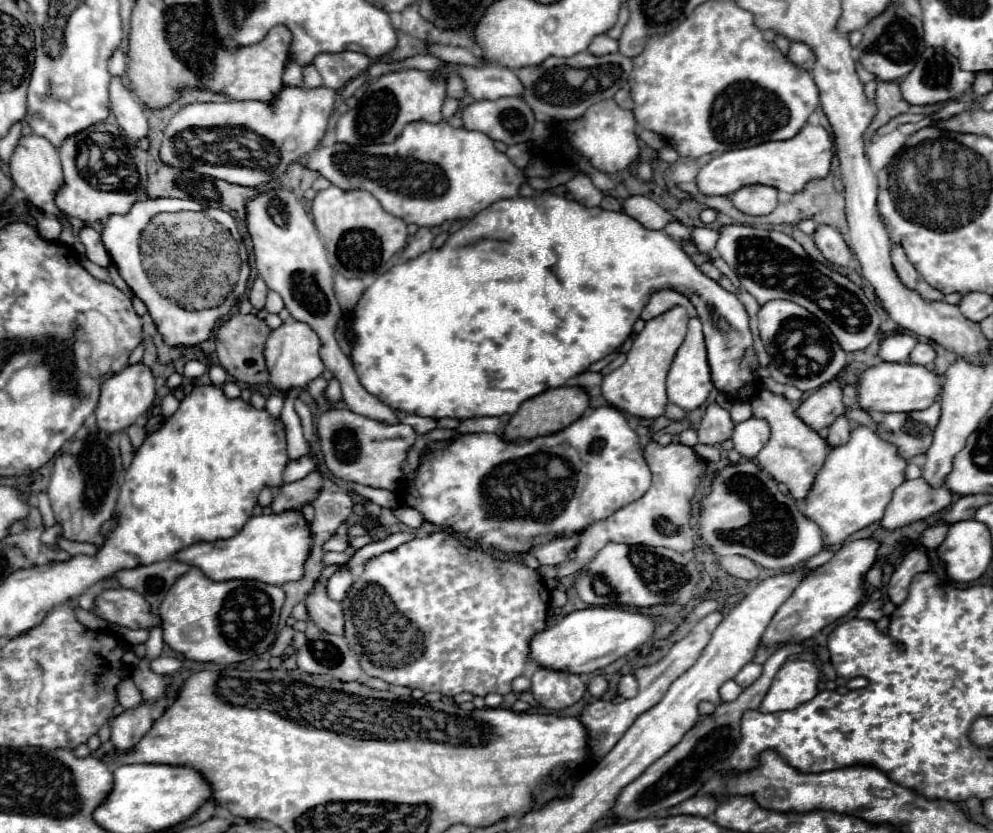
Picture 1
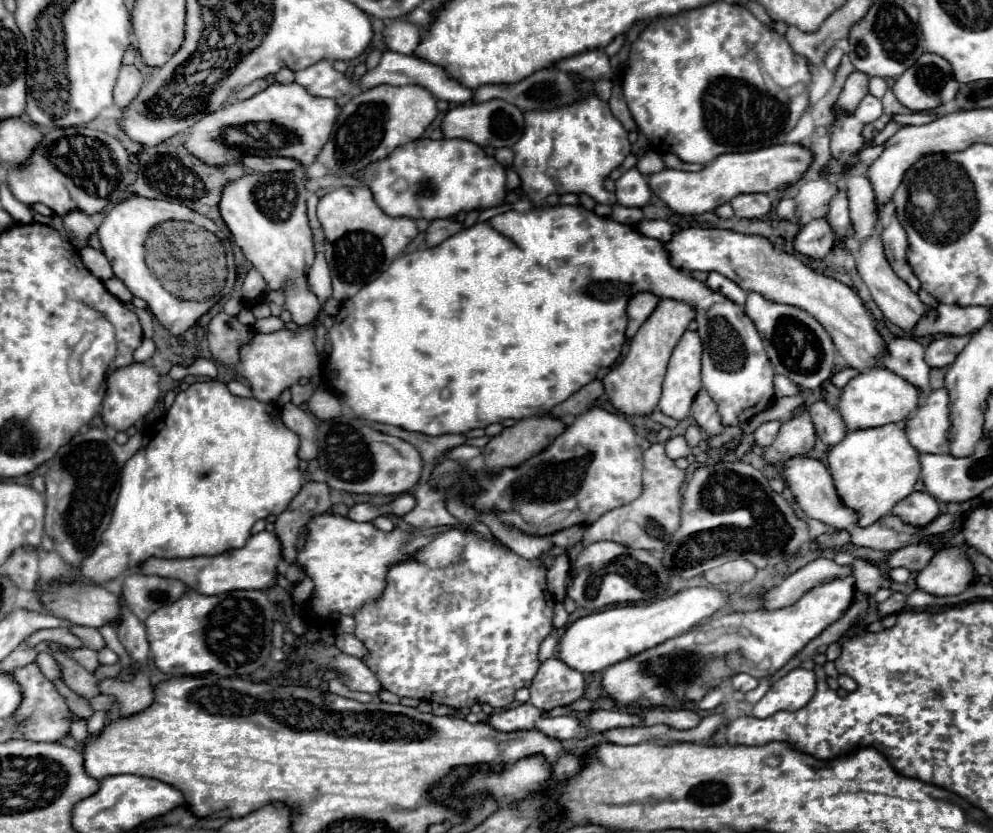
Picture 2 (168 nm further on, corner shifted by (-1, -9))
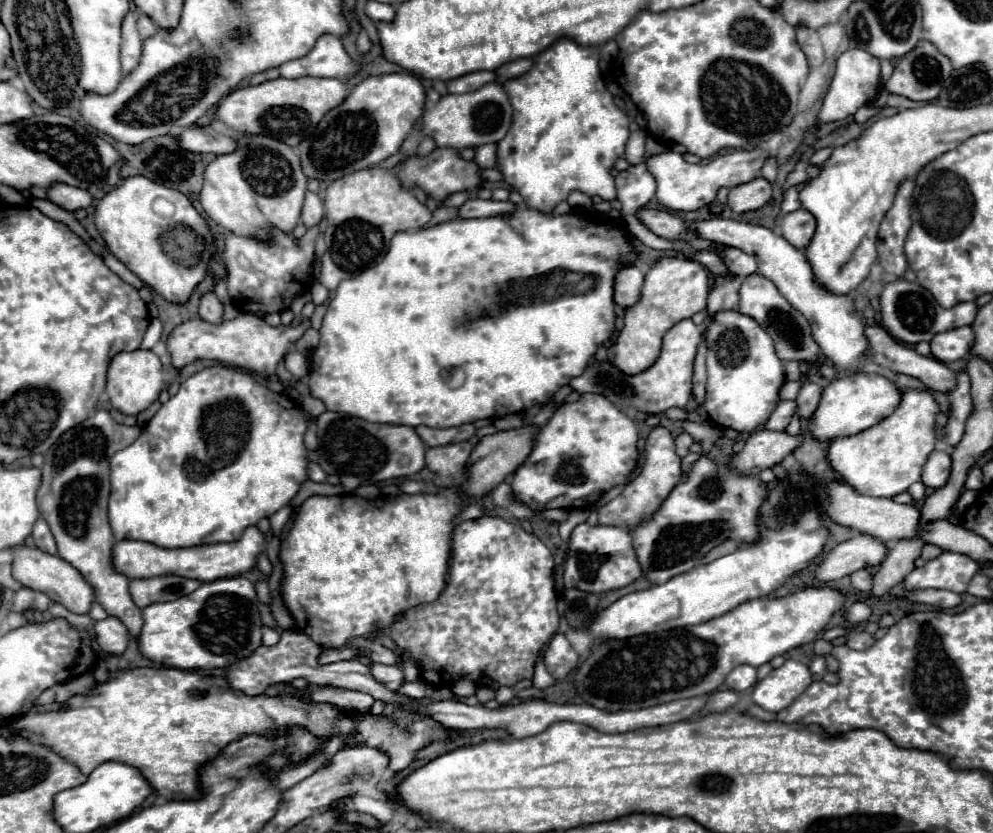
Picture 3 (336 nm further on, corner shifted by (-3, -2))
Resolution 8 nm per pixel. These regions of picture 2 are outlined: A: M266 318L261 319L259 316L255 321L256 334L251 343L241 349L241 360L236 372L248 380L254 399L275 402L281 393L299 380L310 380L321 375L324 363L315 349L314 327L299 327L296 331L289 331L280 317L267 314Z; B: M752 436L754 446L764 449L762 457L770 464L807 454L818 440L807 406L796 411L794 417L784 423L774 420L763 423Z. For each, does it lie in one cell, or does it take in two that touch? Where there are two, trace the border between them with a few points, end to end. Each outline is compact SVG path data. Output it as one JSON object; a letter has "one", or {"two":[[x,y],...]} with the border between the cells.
{"A":{"two":[[284,328],[274,332],[256,332]]},"B":{"two":[[782,423],[773,442],[764,450]]}}

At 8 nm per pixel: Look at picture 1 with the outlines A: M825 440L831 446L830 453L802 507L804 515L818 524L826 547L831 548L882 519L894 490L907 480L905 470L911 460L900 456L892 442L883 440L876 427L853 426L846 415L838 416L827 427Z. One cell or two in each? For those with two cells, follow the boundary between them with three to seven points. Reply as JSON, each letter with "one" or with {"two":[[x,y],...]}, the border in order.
{"A":{"two":[[852,425],[847,441],[838,446],[831,447]]}}

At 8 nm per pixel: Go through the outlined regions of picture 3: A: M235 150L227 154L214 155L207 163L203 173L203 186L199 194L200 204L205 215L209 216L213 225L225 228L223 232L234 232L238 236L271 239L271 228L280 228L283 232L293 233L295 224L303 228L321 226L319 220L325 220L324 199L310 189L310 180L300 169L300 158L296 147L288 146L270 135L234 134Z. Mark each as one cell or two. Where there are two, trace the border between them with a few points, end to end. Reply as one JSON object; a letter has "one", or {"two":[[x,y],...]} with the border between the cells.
{"A":{"two":[[309,188],[304,194],[299,215],[300,223]]}}

